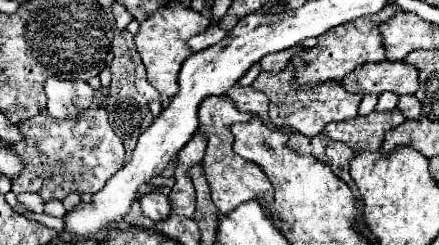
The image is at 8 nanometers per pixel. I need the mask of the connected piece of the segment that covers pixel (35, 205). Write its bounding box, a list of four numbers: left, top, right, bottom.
[17,193,43,213]

